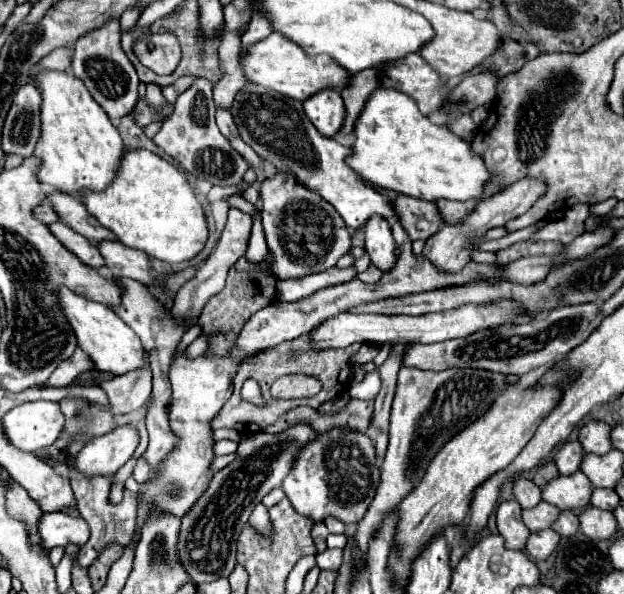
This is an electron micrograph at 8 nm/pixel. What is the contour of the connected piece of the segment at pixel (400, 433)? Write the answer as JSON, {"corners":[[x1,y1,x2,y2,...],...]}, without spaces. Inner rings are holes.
{"corners":[[402,367,396,381,396,395,392,403,390,417,390,445,386,451,386,459,382,465,380,485,376,489,374,501,368,507,364,519,356,525,352,533,352,541,356,541,356,549,364,553,364,569,368,569,368,547,372,537,380,531,382,519,388,517,400,501,416,489,422,481,432,457,454,437,460,429,478,421,496,397,500,397,502,389,508,387,508,375,488,373,484,369,448,369,448,371,428,371,413,367],[434,405,434,413,428,413]]}

